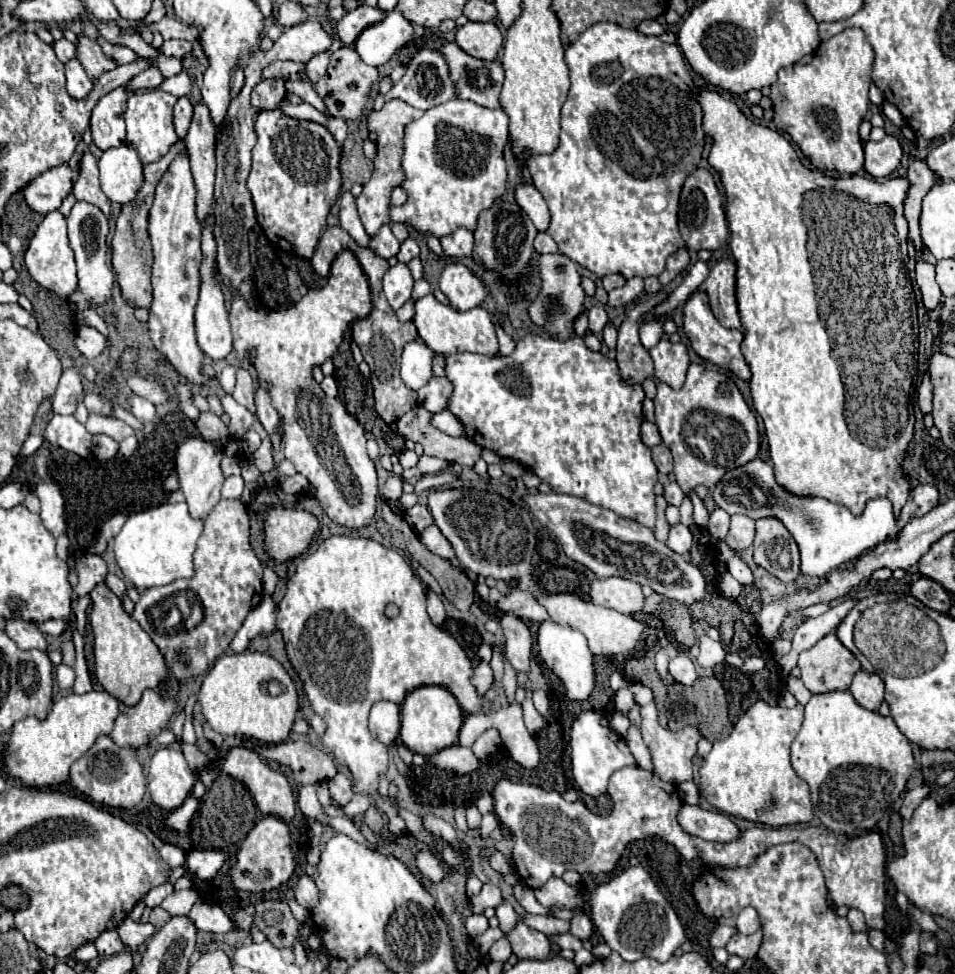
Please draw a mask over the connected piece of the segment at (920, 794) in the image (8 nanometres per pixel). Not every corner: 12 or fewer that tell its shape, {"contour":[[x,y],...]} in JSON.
{"contour":[[928,783],[904,795],[900,815],[910,821],[914,809],[928,797]]}

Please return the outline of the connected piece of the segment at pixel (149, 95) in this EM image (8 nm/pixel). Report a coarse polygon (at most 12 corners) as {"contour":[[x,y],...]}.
{"contour":[[138,91],[124,113],[126,145],[144,165],[178,141],[176,97]]}

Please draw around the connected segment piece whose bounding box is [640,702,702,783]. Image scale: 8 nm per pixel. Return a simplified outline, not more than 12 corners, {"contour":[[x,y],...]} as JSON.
{"contour":[[656,704],[640,707],[640,731],[654,773],[692,779],[698,729],[668,731]]}

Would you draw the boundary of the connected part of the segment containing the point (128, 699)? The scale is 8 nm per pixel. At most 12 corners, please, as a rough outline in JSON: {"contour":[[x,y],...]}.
{"contour":[[104,583],[92,595],[98,683],[126,707],[170,669]]}

